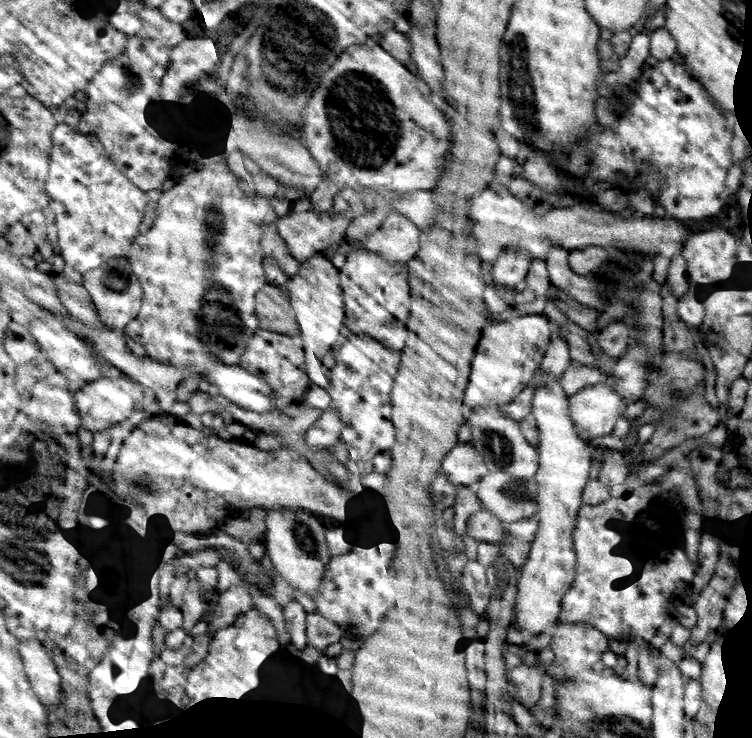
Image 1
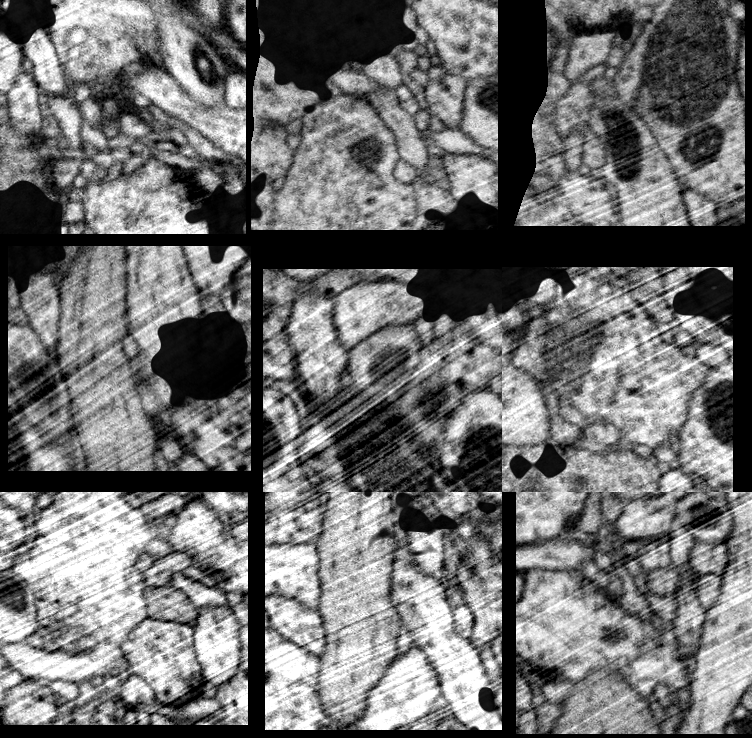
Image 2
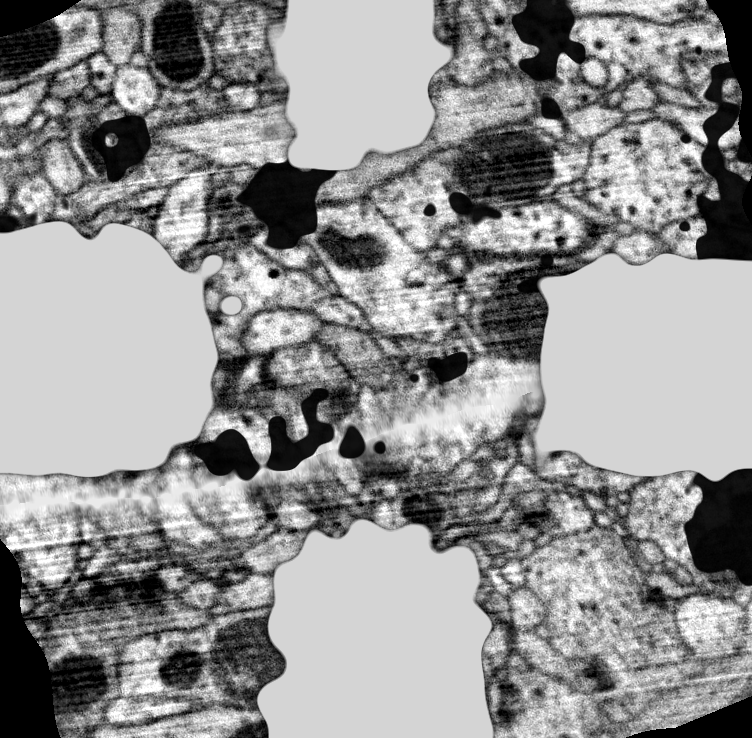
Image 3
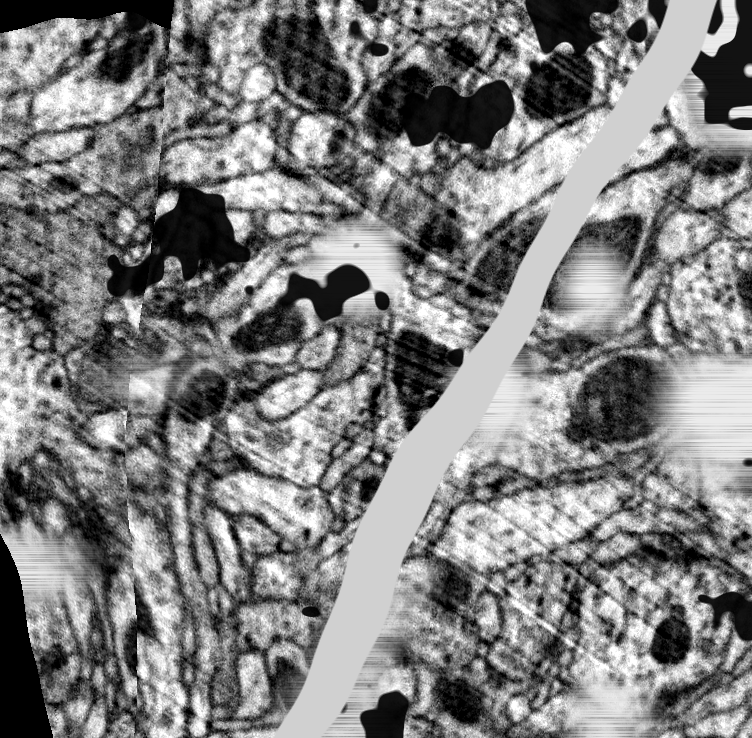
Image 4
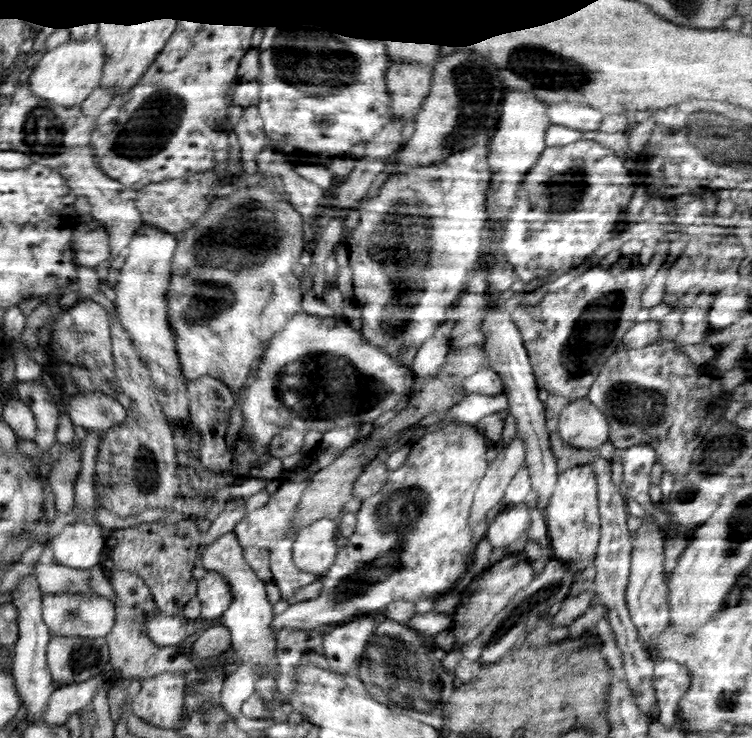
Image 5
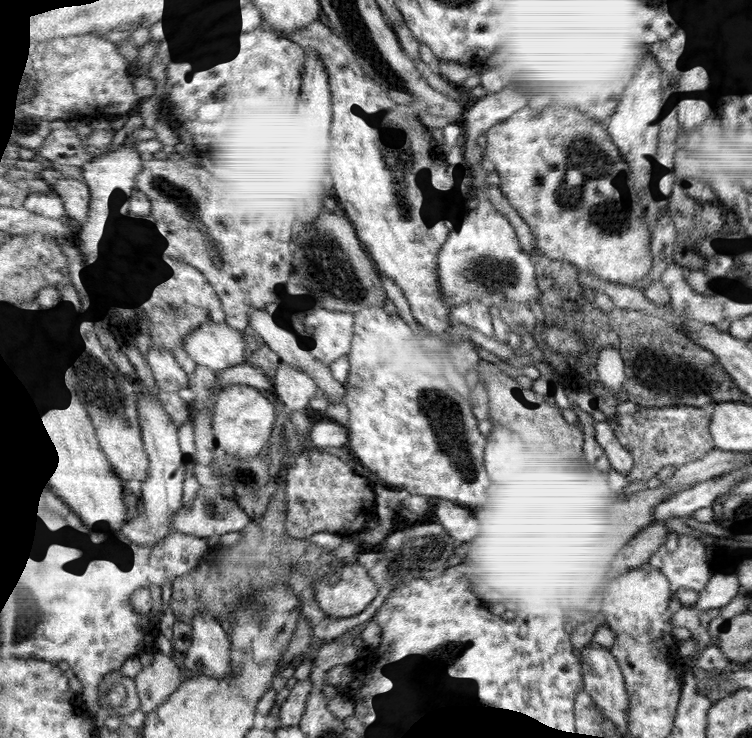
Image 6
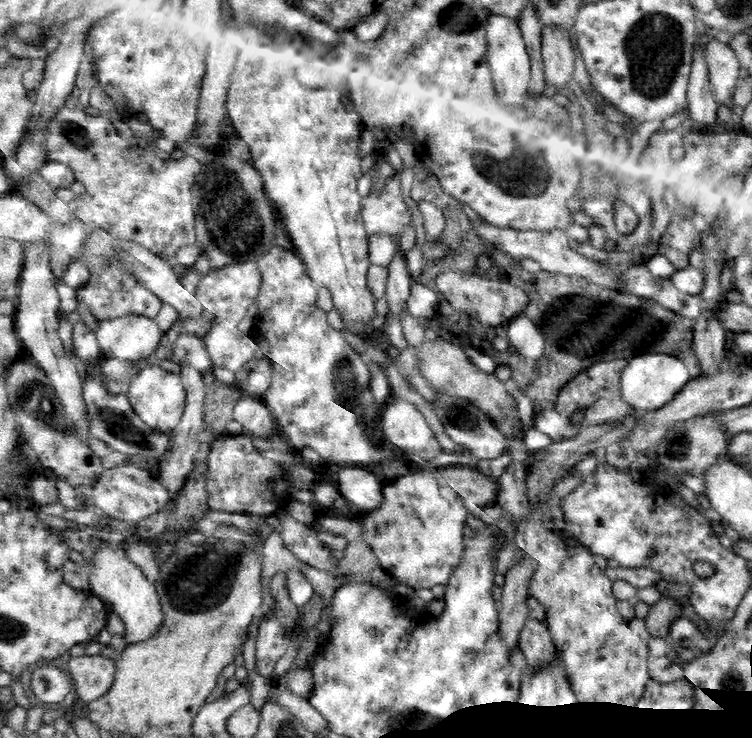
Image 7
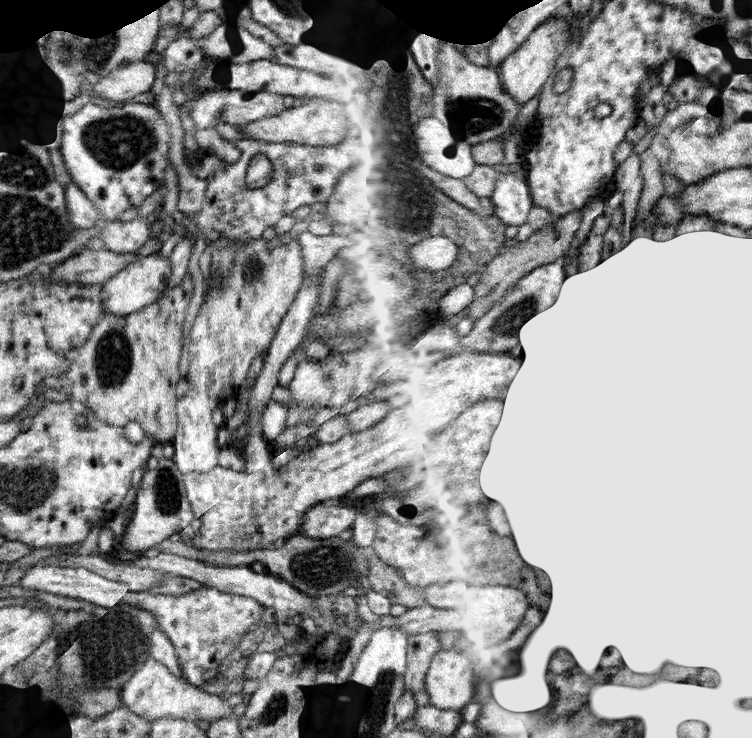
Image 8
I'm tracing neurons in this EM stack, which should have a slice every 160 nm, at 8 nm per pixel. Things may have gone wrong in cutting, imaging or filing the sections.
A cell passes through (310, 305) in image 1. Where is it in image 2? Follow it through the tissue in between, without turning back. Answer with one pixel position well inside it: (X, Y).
(217, 636)

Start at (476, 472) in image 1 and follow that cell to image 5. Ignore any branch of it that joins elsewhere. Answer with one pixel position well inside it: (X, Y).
(214, 598)

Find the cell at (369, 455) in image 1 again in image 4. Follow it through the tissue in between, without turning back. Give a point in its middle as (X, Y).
(308, 439)

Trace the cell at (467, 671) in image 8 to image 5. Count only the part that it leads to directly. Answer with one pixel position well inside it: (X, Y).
(579, 425)

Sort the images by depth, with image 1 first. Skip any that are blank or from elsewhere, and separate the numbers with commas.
1, 2, 3, 4, 5, 6, 7, 8

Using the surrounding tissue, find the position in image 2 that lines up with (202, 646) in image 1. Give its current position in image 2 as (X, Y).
(113, 195)

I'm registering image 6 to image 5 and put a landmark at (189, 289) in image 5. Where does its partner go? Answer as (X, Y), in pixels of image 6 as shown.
(592, 182)

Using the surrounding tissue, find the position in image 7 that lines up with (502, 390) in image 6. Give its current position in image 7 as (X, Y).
(402, 340)

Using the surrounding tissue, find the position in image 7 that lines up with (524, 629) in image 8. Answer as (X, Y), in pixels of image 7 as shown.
(147, 423)

